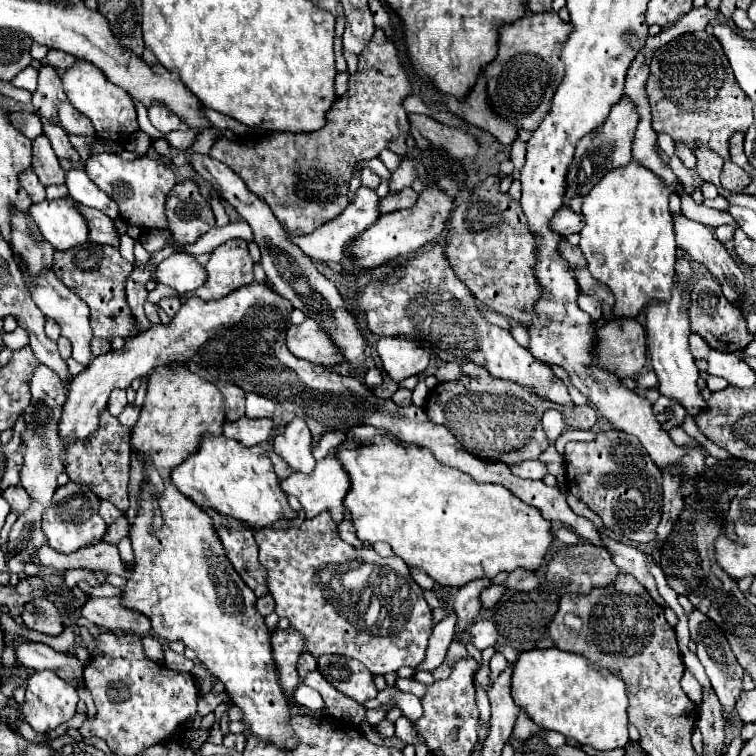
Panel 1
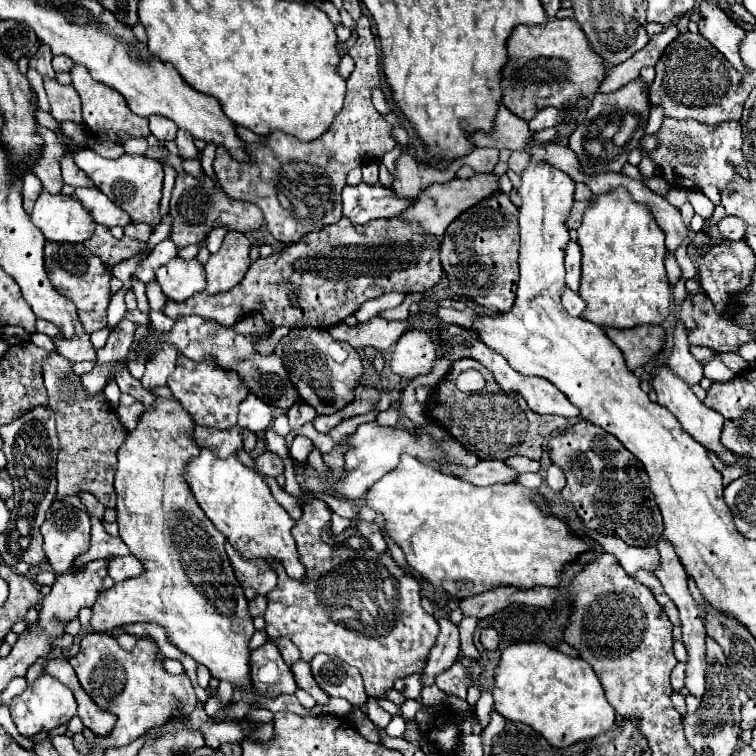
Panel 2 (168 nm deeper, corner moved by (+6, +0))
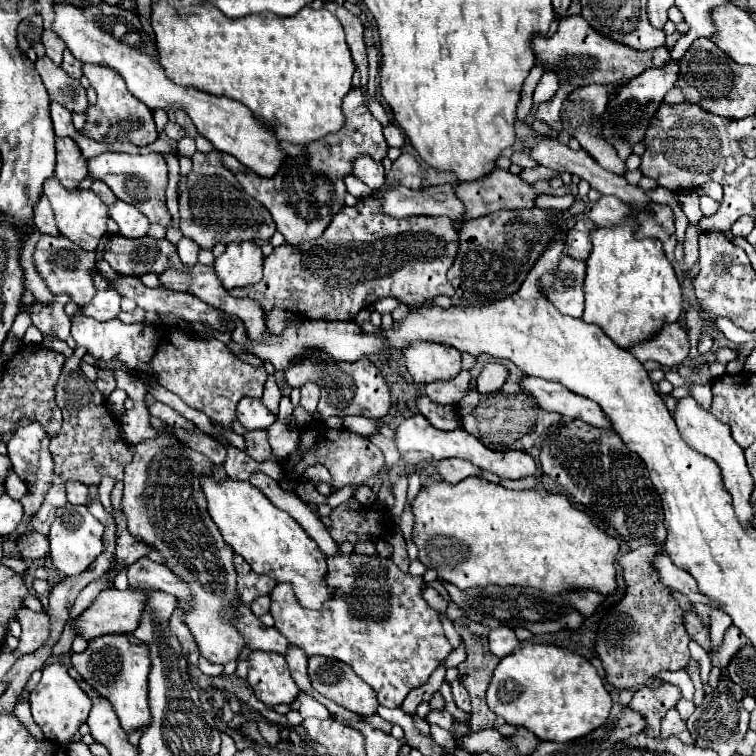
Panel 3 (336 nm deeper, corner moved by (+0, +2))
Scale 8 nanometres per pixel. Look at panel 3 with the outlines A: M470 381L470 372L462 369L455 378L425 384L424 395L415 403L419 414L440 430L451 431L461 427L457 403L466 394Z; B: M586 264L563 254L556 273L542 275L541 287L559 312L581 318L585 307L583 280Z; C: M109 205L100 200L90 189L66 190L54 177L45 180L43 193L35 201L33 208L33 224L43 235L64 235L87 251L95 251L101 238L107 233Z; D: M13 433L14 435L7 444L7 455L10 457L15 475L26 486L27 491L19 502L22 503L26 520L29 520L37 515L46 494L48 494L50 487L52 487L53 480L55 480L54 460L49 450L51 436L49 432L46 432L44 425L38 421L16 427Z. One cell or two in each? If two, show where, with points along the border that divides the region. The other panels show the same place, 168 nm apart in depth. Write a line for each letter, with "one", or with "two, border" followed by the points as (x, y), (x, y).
A: two, border (424, 395), (443, 404), (456, 405)
B: one
C: two, border (42, 193), (50, 204), (50, 210), (59, 234)
D: one

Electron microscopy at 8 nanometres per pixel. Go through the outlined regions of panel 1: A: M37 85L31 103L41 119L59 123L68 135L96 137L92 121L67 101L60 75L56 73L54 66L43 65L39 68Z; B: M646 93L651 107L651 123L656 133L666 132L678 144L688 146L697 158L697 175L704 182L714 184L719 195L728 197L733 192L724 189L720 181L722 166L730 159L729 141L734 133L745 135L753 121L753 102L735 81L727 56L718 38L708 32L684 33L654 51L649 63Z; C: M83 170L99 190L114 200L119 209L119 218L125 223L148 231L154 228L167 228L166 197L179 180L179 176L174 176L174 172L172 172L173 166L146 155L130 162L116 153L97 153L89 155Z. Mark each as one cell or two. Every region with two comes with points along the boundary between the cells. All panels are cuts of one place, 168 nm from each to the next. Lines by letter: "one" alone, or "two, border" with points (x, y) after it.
A: two, border (67, 101), (59, 100), (56, 103), (59, 122)
B: two, border (692, 150), (698, 146), (704, 146), (713, 150), (725, 160)
C: one

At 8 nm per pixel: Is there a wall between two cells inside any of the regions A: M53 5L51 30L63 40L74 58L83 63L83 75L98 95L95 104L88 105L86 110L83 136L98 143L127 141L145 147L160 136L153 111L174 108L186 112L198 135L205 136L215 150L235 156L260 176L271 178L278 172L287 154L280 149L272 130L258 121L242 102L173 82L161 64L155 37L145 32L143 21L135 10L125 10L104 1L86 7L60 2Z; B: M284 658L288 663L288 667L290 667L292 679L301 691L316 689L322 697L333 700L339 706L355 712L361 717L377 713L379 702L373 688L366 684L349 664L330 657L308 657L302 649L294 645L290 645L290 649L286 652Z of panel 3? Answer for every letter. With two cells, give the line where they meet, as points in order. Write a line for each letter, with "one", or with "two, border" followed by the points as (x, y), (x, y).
A: two, border (83, 63), (98, 63), (111, 67), (121, 77), (127, 89), (152, 111)
B: two, border (309, 657), (307, 659), (307, 674), (313, 688)

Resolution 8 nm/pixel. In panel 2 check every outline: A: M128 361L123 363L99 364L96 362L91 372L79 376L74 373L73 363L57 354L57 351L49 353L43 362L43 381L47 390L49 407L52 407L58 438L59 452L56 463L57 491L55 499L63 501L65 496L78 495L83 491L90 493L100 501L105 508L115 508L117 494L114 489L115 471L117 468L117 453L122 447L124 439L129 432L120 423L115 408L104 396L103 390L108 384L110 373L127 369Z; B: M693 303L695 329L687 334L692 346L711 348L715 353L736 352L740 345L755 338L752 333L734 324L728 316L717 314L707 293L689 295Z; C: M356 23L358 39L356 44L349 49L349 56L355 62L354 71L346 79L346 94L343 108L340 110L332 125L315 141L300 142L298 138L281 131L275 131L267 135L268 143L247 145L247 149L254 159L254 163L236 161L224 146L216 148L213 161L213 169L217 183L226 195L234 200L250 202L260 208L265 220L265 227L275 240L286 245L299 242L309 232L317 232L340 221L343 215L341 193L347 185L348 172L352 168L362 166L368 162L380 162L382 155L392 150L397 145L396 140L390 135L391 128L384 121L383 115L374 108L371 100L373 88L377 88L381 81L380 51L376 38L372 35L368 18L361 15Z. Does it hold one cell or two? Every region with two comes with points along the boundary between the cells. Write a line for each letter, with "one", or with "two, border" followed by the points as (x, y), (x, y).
A: two, border (81, 376), (80, 383), (90, 396), (102, 393)
B: one
C: one

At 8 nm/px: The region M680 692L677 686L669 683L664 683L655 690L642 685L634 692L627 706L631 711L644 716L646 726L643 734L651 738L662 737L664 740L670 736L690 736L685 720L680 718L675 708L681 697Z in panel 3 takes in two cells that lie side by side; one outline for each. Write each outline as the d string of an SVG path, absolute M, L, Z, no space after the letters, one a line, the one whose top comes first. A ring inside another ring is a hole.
M664 683L658 689L649 689L647 686L642 687L634 692L630 700L630 710L644 716L646 726L643 734L651 738L660 737L662 717L681 697L681 691L673 684Z
M672 707L666 712L662 717L661 721L661 733L660 737L666 740L670 736L678 738L684 738L684 736L690 736L685 720L680 718L678 710L675 707Z

